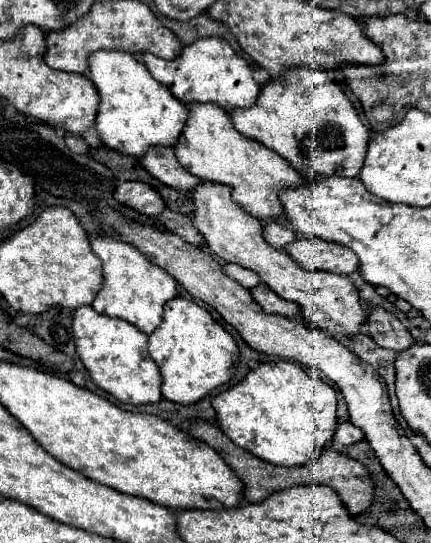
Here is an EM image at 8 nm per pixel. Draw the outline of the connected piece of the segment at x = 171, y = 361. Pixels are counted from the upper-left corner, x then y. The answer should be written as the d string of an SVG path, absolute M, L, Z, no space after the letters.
M174 298L164 306L164 324L148 338L148 354L162 372L162 394L176 404L196 404L214 388L230 382L238 368L234 338L194 300Z

